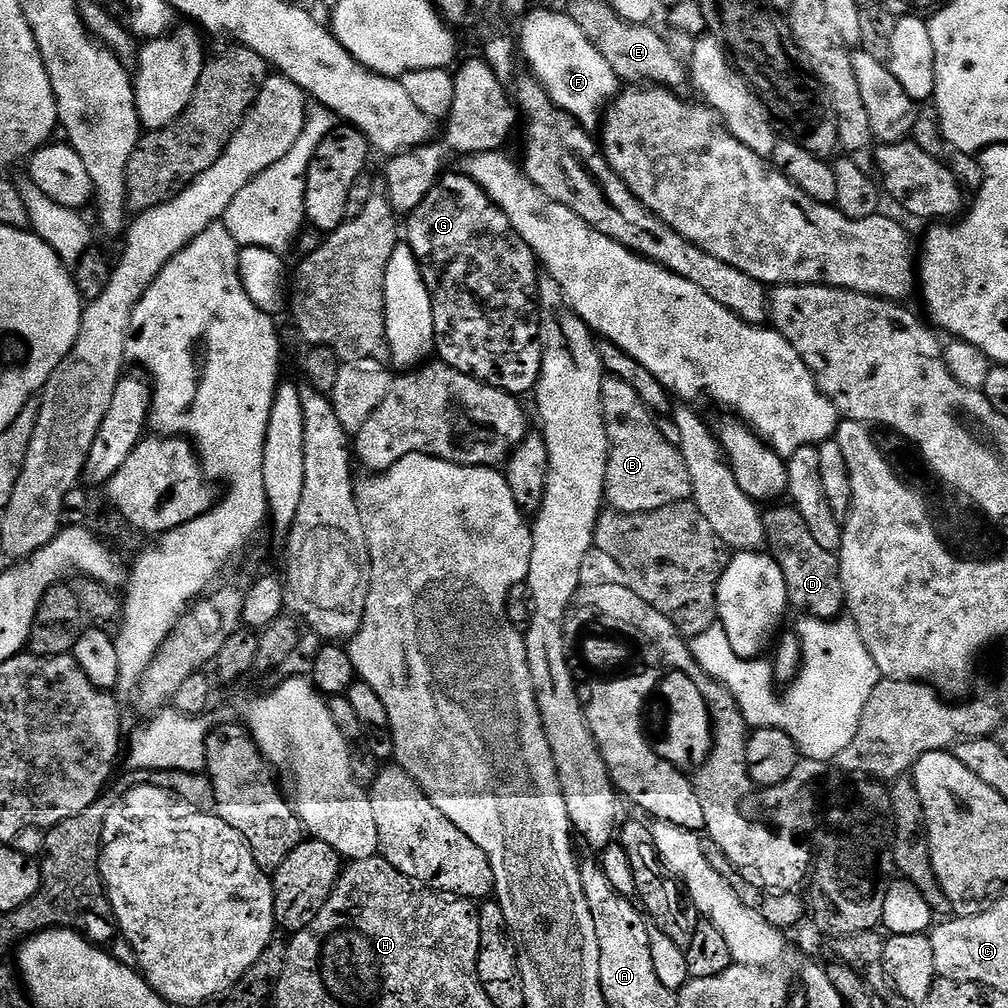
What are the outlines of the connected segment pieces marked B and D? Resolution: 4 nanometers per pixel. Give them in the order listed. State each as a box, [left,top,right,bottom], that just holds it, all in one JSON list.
[[602,375,692,514],[763,506,846,620]]

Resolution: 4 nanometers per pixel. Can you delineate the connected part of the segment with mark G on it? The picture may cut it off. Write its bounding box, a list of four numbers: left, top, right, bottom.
[406,174,544,394]

